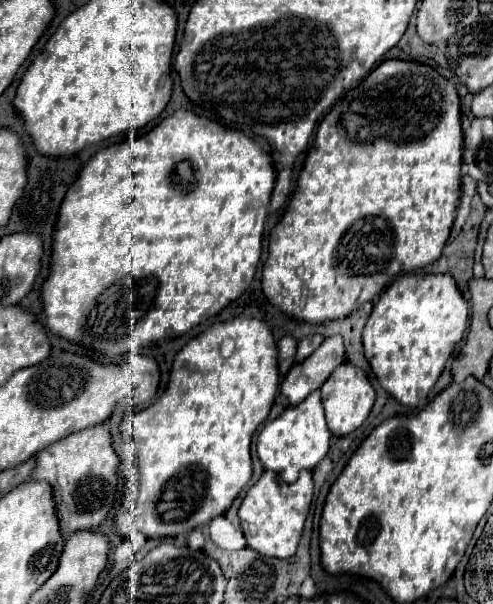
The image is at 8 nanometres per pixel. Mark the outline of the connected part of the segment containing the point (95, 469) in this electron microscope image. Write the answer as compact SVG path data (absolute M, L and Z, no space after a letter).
M96 425L84 431L72 433L36 455L38 465L34 469L36 481L48 481L52 485L56 515L62 535L72 535L82 529L96 529L110 513L118 493L118 467L120 457L112 447L112 435L108 427Z

